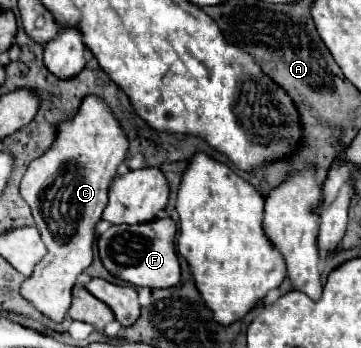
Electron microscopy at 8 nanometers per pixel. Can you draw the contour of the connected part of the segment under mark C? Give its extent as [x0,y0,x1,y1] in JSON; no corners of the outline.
[20,97,128,323]

